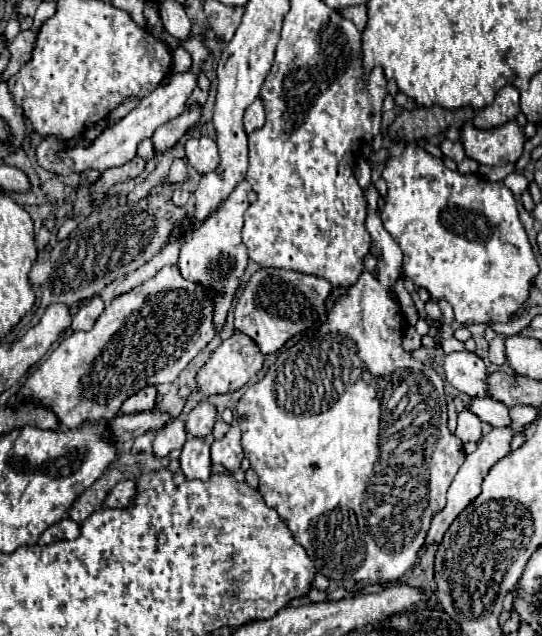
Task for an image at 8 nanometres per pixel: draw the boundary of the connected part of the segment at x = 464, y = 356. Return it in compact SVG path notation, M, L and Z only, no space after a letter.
M451 352L445 356L445 374L453 388L469 396L487 396L487 370L475 352Z

